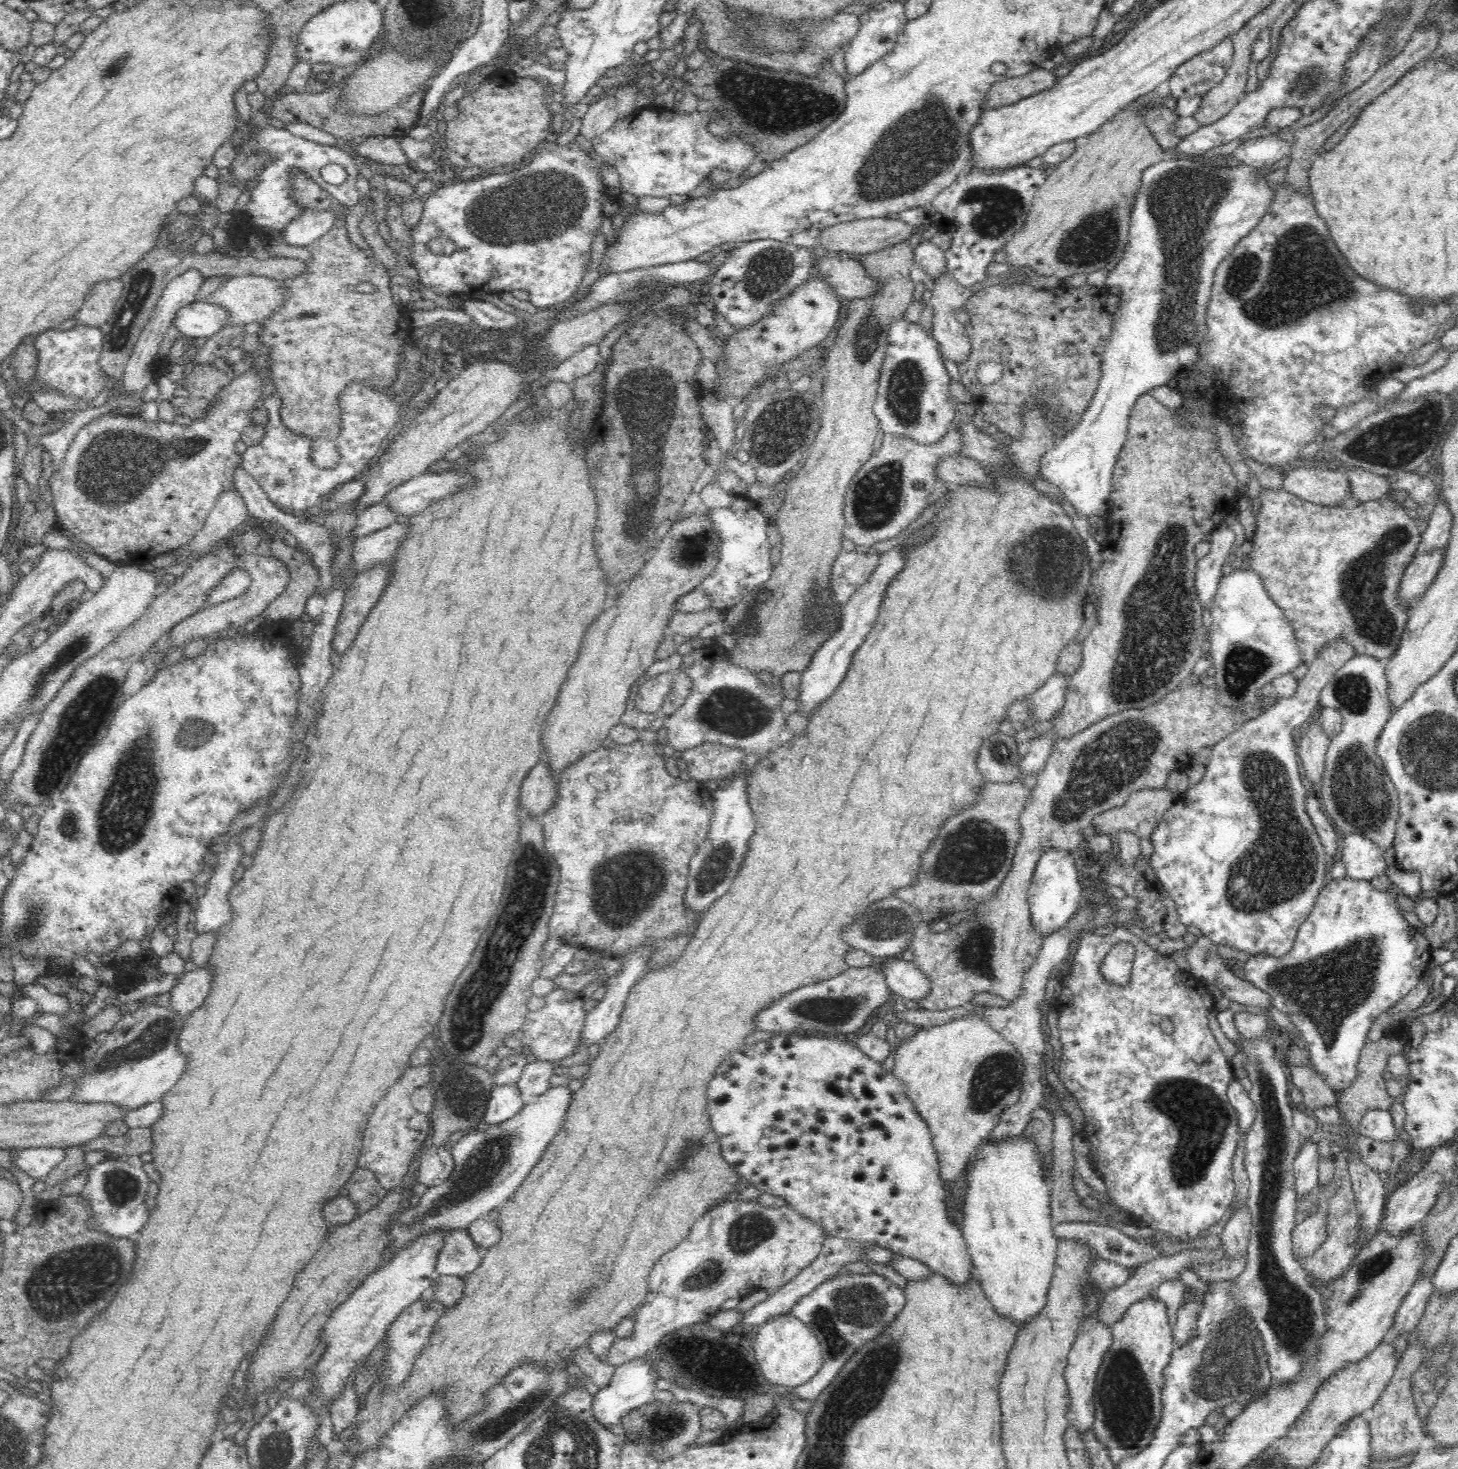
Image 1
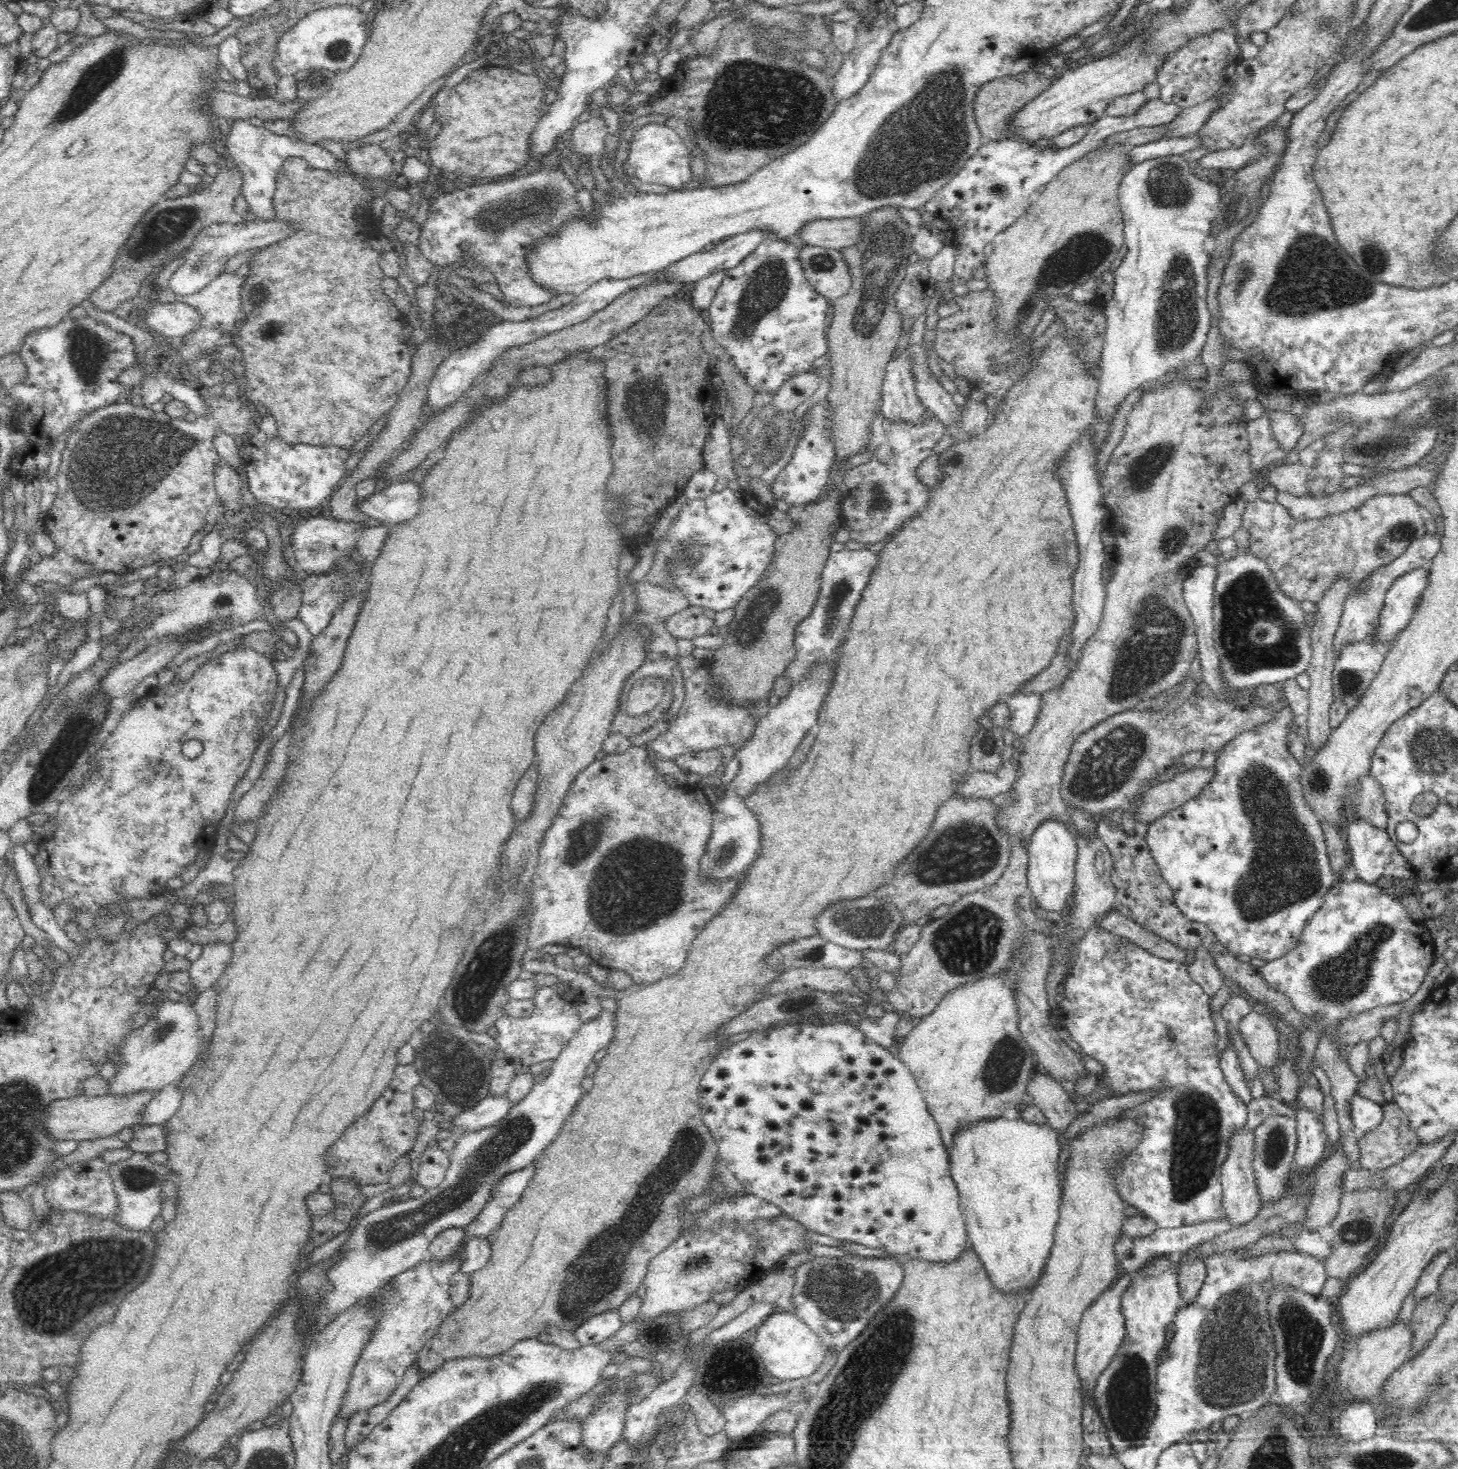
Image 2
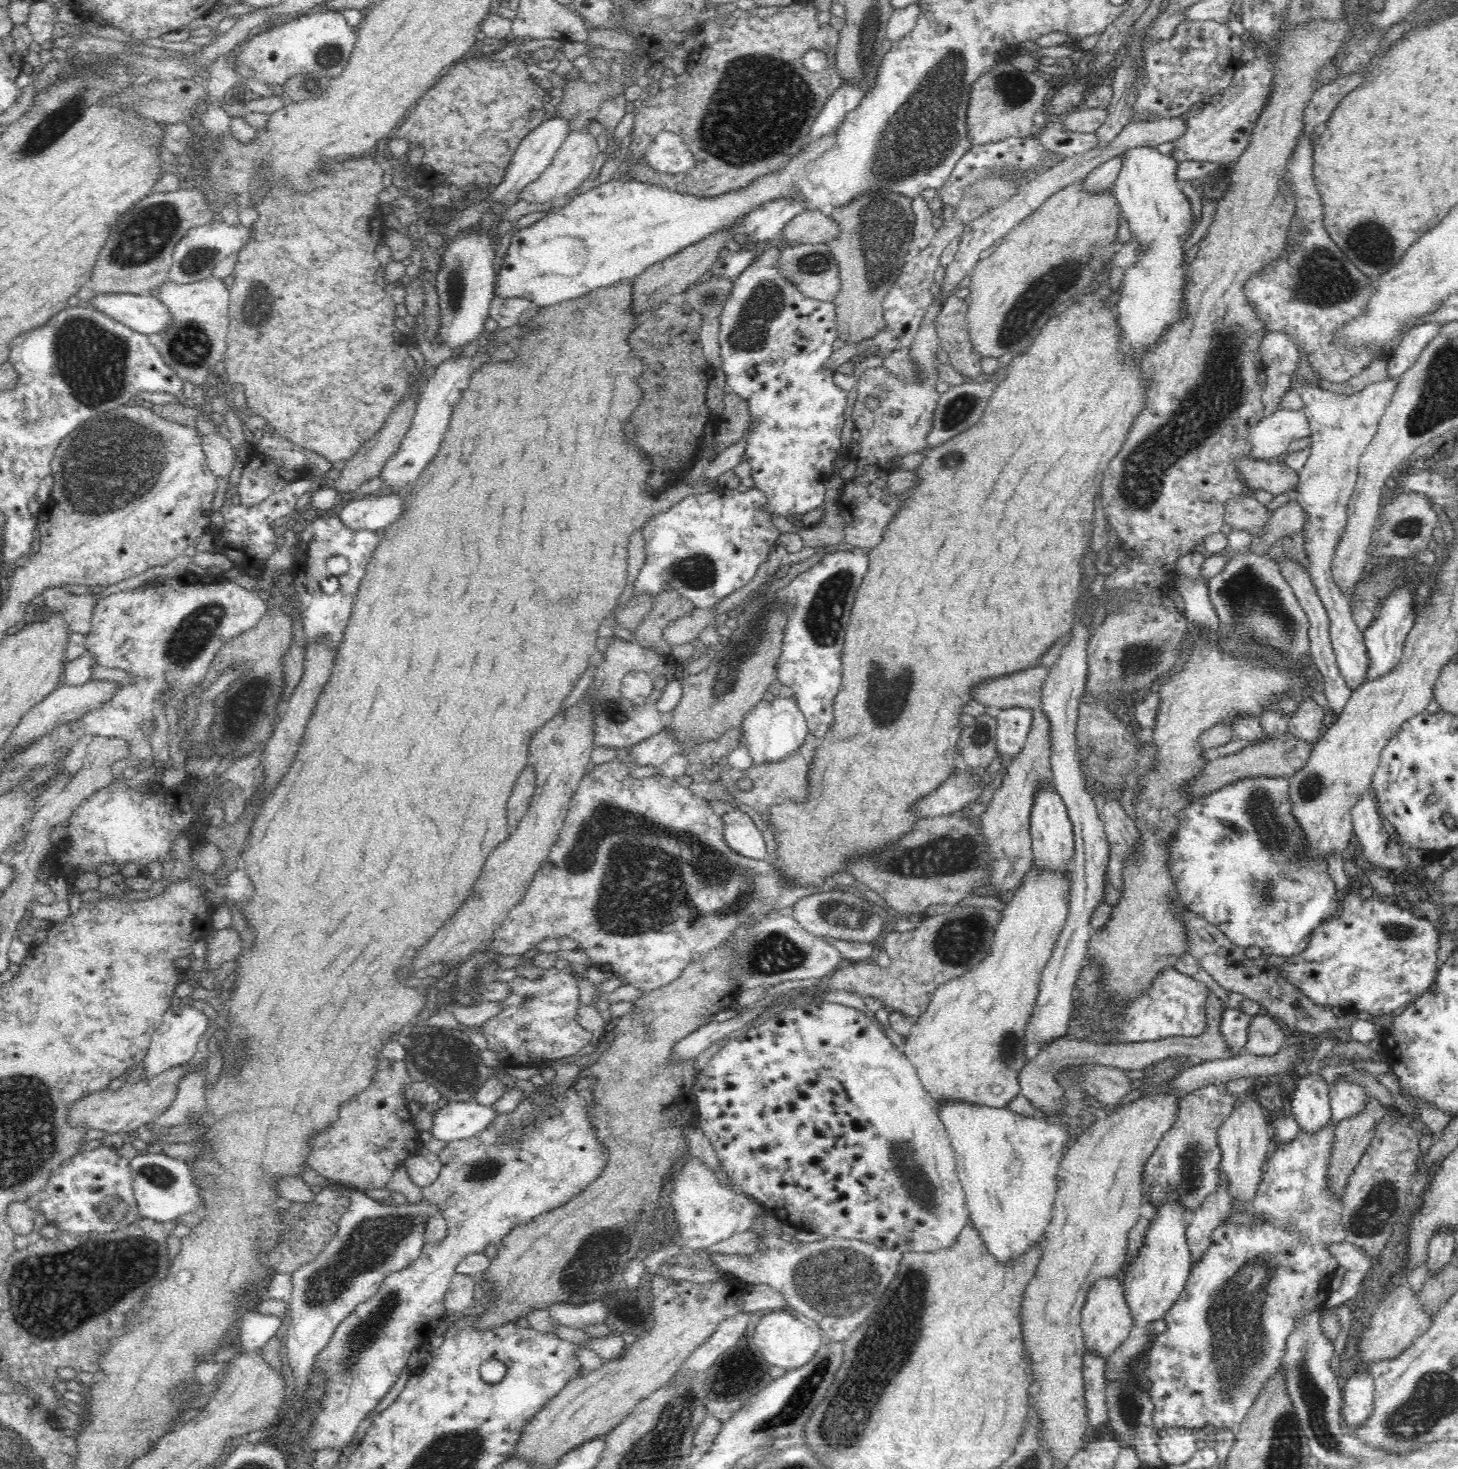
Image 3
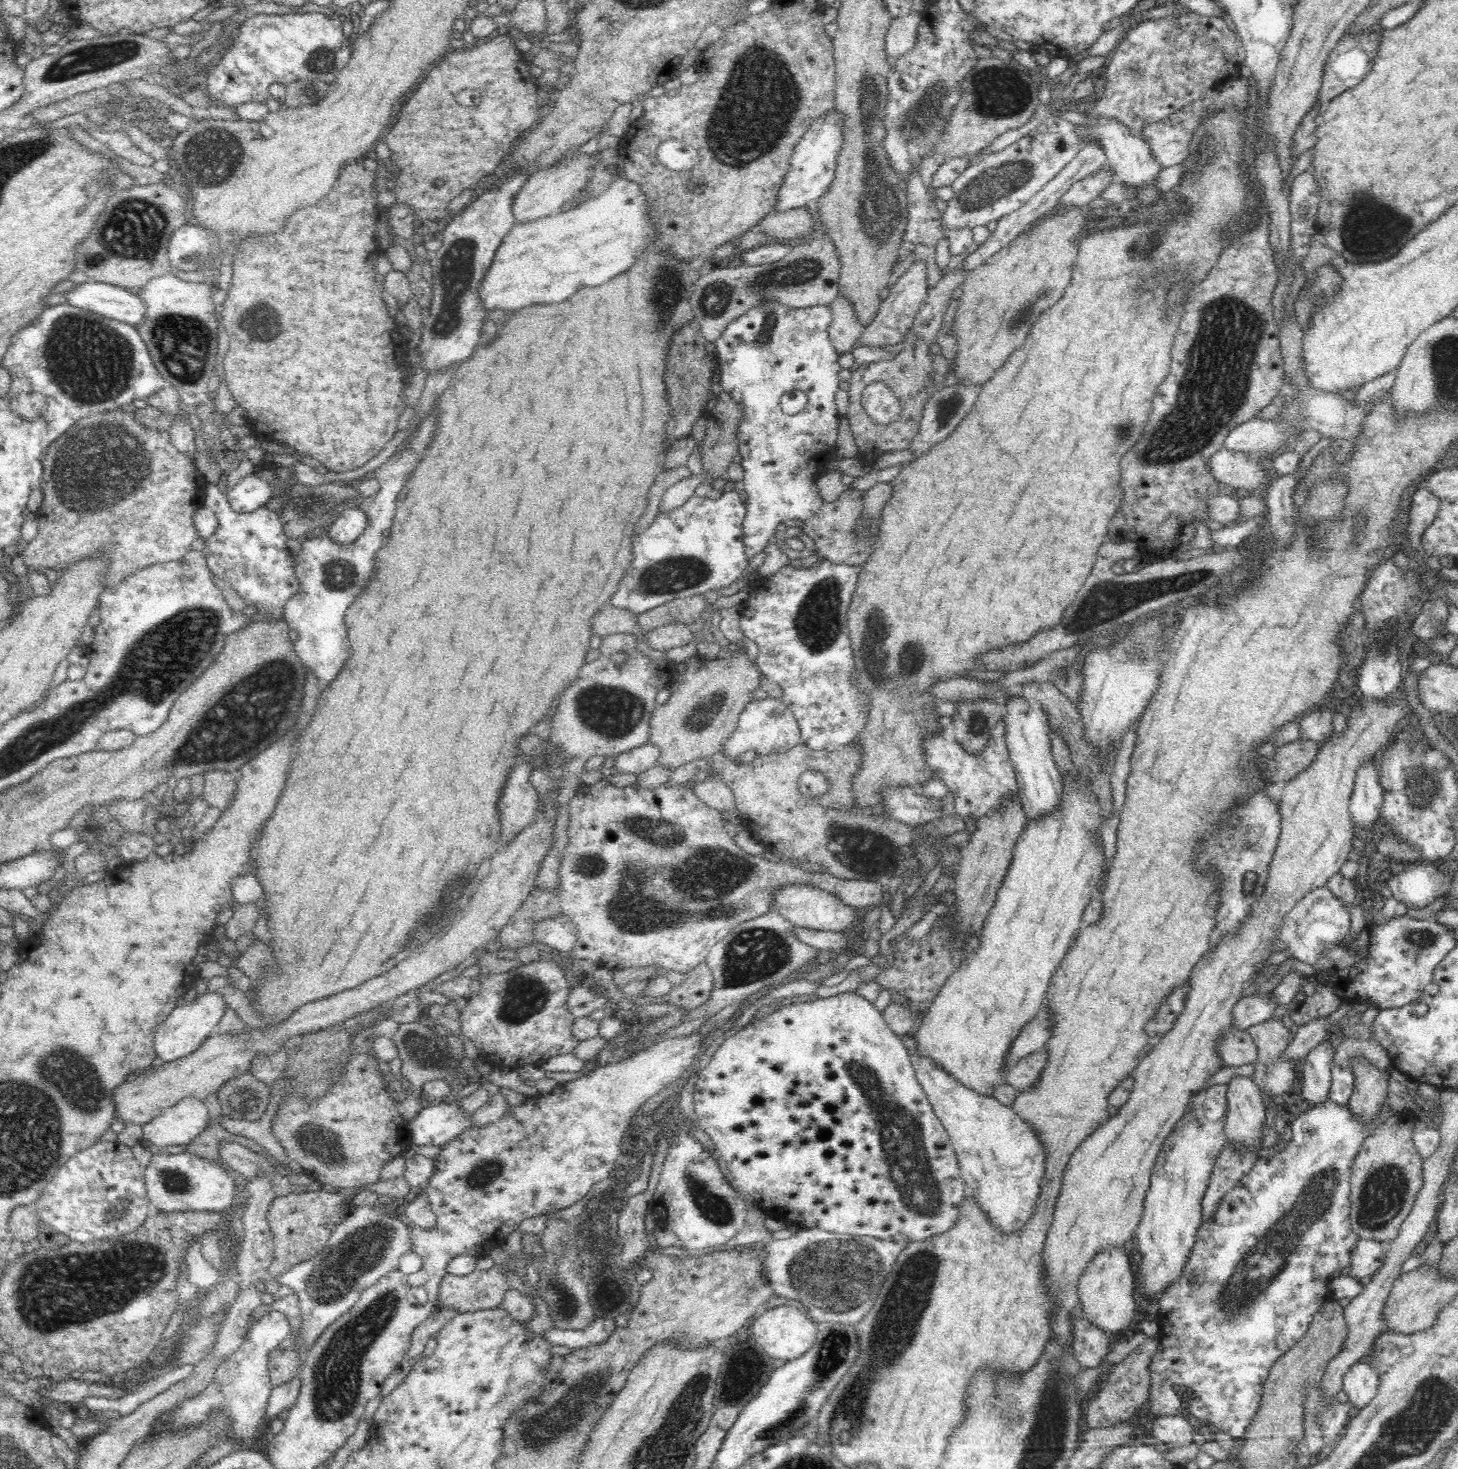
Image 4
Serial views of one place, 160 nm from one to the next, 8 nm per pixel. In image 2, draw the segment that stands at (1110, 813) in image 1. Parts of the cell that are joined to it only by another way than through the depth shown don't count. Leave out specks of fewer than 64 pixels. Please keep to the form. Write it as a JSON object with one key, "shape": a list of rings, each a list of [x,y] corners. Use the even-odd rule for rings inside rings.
{"shape":[[[1216,766],[1195,769],[1176,774],[1173,779],[1150,786],[1138,800],[1132,817],[1152,824],[1174,808],[1181,807],[1186,801],[1198,796],[1208,782],[1216,776]]]}

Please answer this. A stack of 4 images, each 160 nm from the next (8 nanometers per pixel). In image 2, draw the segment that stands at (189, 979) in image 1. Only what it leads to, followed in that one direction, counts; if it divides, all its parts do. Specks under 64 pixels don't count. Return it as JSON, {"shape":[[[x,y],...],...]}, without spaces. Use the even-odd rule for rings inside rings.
{"shape":[[[209,942],[201,955],[191,962],[189,974],[195,985],[196,996],[214,986],[226,970],[232,956],[232,945],[226,942]]]}

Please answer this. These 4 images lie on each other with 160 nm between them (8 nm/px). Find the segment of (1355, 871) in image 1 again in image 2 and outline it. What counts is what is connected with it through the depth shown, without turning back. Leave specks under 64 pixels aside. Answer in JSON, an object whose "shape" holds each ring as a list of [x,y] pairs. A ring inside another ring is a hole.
{"shape":[[[1366,819],[1348,820],[1343,830],[1344,839],[1348,847],[1348,859],[1357,871],[1358,879],[1370,885],[1376,885],[1382,878],[1410,879],[1416,875],[1410,862],[1402,852],[1398,852],[1395,843],[1389,838],[1386,829],[1374,826]]]}

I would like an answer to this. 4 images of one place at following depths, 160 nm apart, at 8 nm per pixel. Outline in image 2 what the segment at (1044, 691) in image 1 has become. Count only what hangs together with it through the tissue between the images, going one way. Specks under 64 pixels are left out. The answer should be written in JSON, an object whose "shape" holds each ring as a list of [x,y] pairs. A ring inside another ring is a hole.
{"shape":[[[1016,692],[1012,694],[1006,703],[1010,711],[1010,720],[1008,720],[1007,728],[1014,732],[1016,738],[1026,736],[1034,726],[1040,707],[1042,694],[1020,694]]]}

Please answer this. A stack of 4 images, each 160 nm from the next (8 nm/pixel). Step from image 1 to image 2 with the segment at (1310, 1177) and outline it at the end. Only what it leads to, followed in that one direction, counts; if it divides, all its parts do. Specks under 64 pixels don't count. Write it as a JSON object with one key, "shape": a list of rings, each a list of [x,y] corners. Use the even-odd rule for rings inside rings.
{"shape":[[[1301,1103],[1296,1107],[1297,1149],[1294,1164],[1297,1170],[1305,1170],[1310,1175],[1320,1164],[1328,1136],[1324,1132],[1324,1124],[1318,1116]]]}

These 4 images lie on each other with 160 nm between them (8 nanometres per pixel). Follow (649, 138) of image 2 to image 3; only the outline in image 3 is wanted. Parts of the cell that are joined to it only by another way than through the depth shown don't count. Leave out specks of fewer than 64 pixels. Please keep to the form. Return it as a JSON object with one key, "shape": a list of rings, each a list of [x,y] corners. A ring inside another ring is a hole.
{"shape":[[[660,132],[646,148],[645,160],[666,175],[680,175],[694,168],[697,160],[688,143],[674,132]]]}

